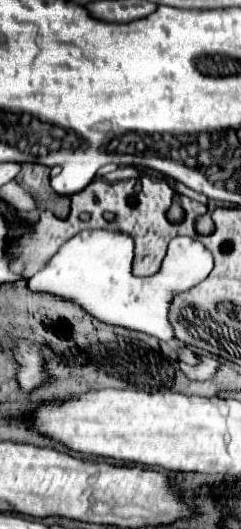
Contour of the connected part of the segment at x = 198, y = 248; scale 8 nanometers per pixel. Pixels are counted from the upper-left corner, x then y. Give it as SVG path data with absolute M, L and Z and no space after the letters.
M84 230L72 236L52 256L48 266L28 280L28 288L36 294L50 294L68 300L102 324L136 330L158 340L172 340L174 334L166 322L170 300L174 294L190 290L210 274L212 254L202 242L188 236L176 236L168 244L160 272L150 278L136 278L132 274L132 258L134 242L128 234L110 230Z

